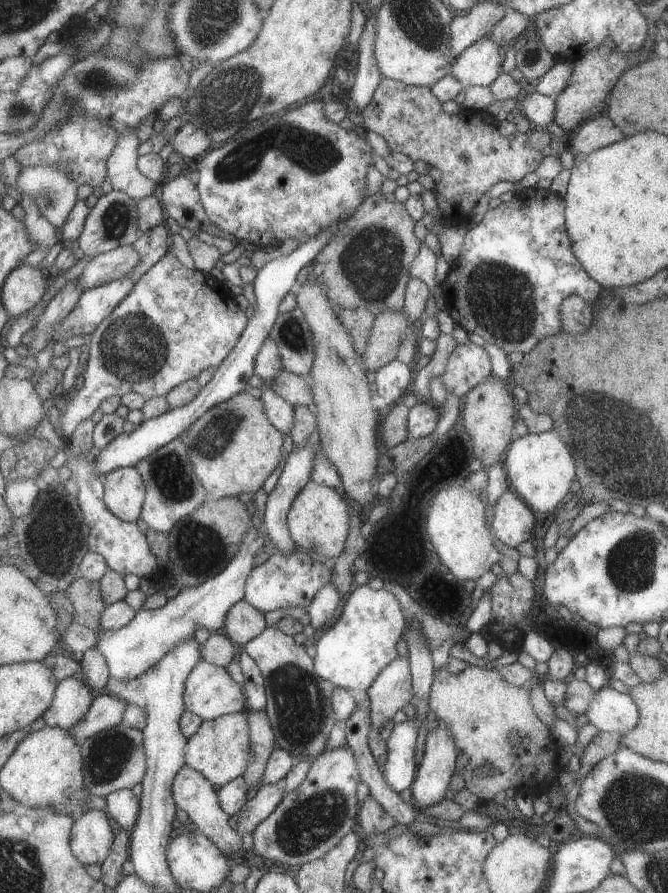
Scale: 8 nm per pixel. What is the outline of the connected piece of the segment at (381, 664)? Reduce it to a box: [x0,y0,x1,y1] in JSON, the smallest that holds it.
[314,586,405,691]

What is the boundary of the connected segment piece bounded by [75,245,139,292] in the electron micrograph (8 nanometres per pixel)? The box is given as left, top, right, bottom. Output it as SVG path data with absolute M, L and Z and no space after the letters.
M123 245L106 253L93 254L89 264L75 279L84 290L121 279L139 264L139 255L131 245Z

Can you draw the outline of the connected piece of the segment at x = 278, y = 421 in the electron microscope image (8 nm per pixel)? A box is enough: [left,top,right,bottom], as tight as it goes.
[259,388,294,436]

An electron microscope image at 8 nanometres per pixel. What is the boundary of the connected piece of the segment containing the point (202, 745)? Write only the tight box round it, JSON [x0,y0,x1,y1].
[184,709,250,787]

